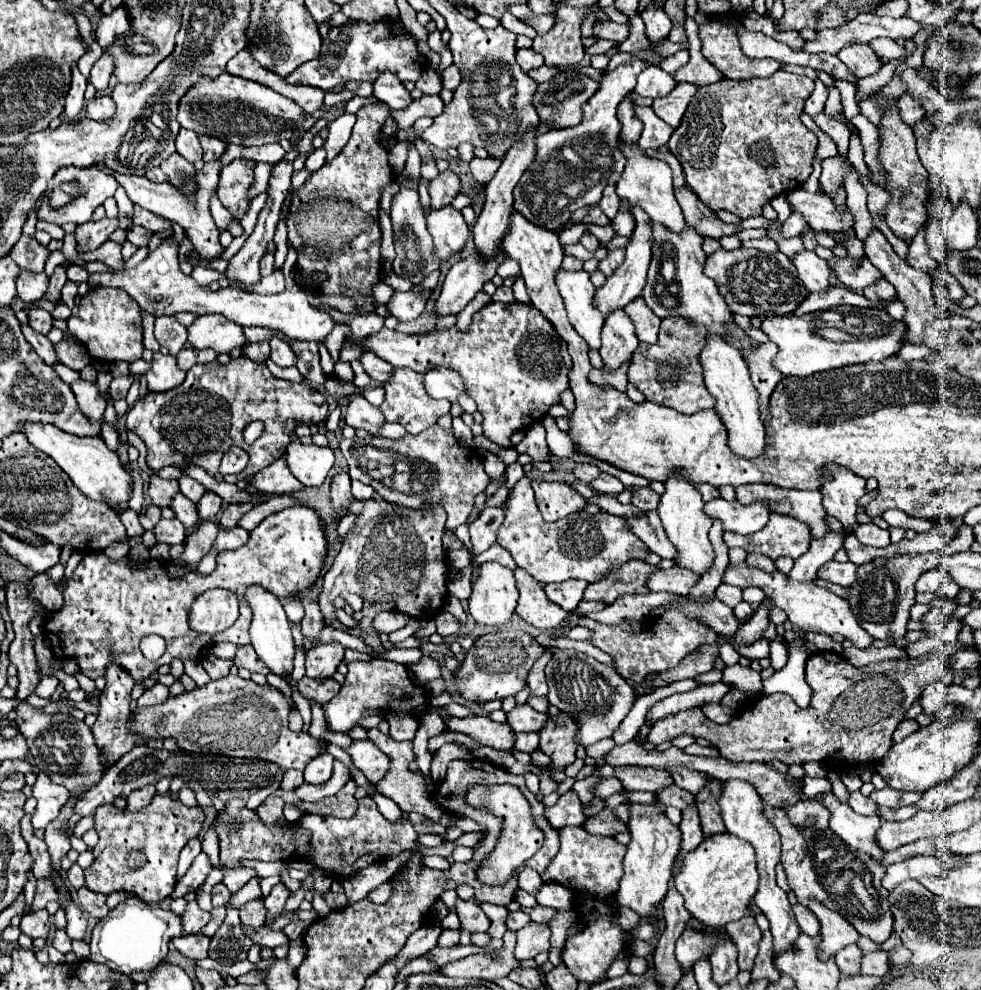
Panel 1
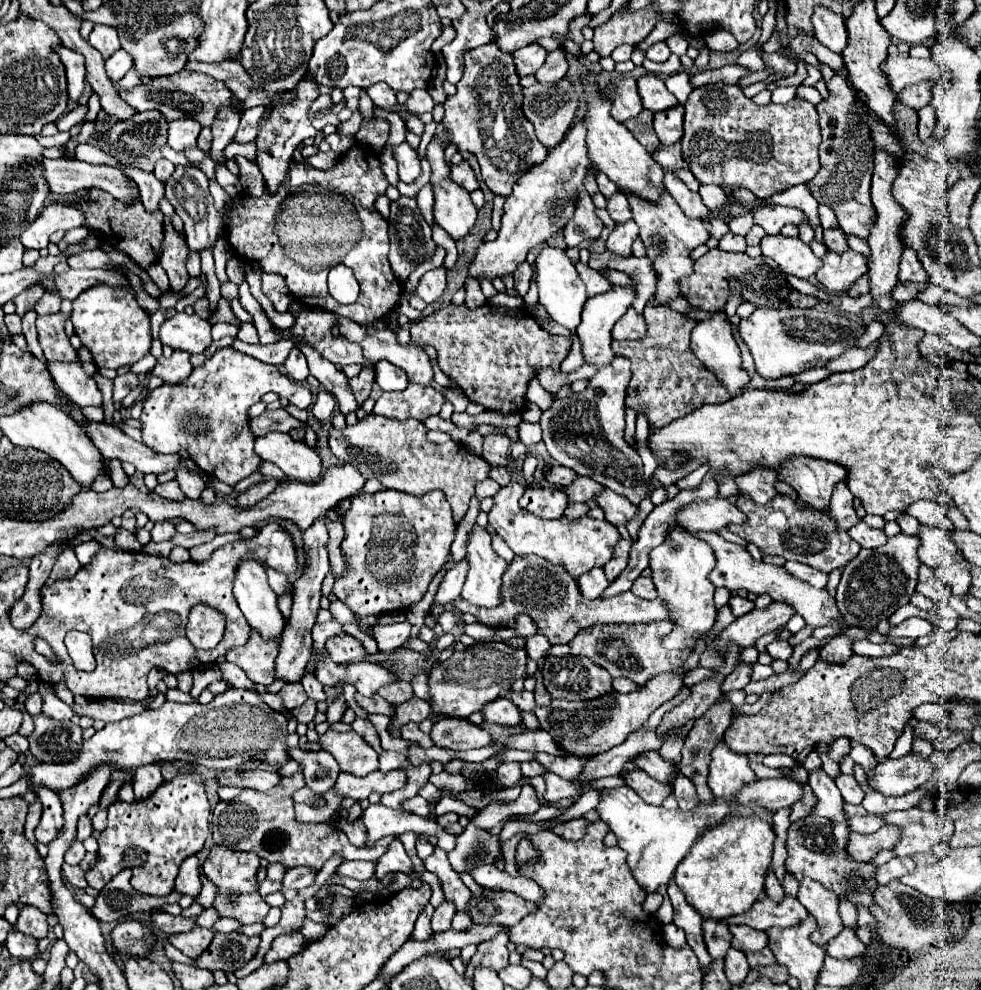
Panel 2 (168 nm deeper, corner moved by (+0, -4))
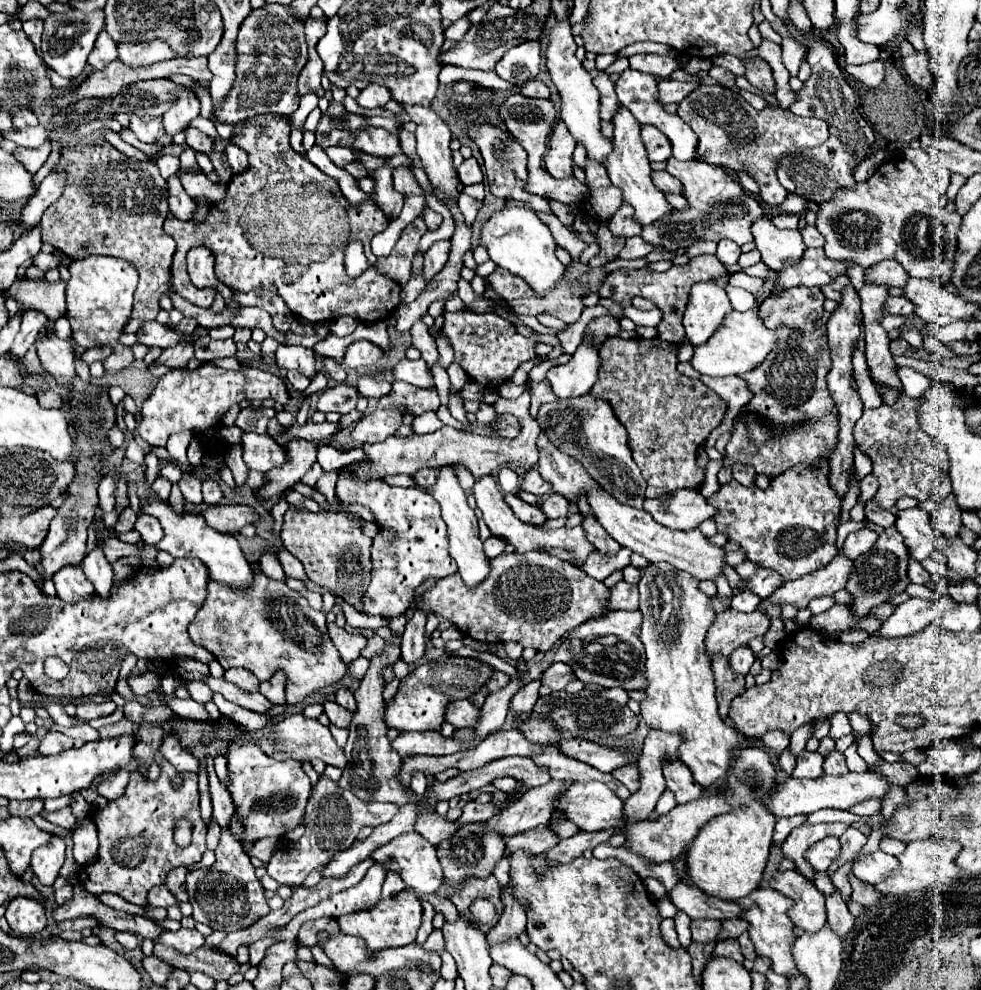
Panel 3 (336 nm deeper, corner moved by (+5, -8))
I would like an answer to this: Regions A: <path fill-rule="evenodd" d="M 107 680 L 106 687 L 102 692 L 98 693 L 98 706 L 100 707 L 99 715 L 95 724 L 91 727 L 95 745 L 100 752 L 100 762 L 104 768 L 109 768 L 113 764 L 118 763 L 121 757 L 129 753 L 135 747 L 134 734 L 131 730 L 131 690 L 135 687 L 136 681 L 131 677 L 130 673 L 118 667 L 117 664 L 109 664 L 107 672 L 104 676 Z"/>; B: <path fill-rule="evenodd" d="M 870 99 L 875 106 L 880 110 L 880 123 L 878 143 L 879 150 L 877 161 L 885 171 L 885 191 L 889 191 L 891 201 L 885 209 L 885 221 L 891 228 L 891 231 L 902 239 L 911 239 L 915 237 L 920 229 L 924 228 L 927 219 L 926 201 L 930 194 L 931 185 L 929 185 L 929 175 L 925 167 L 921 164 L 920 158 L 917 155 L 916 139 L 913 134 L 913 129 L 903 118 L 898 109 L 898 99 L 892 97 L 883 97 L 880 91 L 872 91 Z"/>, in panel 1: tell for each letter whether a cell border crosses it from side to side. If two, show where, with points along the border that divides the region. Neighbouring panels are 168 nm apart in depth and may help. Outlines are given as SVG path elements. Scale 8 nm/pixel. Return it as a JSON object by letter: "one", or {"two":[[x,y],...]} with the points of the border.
{"A":"one","B":"one"}

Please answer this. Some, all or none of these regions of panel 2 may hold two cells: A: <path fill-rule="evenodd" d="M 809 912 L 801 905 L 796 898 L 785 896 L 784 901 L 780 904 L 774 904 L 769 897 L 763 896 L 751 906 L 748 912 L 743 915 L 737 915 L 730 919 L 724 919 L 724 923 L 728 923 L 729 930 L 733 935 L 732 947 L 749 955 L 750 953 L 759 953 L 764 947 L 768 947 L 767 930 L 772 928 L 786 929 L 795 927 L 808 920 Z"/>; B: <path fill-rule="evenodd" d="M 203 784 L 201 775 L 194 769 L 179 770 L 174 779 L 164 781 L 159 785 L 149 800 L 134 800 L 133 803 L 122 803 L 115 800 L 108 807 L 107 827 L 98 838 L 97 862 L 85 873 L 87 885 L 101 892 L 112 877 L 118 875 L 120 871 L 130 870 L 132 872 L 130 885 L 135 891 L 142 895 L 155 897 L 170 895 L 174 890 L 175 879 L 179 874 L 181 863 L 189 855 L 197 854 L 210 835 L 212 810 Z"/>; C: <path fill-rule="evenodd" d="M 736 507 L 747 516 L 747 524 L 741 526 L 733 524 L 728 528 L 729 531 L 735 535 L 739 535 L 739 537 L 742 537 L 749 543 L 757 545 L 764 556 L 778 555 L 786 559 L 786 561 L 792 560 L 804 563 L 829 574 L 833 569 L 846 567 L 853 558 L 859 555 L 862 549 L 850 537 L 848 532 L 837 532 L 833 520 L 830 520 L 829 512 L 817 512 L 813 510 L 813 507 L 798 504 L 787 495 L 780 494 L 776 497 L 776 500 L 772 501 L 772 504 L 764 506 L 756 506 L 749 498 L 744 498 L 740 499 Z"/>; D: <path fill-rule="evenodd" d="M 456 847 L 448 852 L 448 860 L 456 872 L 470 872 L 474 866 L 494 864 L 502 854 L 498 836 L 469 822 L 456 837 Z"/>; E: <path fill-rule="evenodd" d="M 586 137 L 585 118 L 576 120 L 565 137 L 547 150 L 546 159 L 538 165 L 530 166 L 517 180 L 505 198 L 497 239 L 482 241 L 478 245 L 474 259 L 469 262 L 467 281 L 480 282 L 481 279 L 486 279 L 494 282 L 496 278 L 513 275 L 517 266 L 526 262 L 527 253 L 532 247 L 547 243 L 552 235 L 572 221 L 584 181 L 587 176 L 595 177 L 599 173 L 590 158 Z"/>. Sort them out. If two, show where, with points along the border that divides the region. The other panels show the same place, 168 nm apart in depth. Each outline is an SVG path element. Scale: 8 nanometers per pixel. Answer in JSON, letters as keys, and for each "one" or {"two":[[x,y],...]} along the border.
{"A":{"two":[[728,924],[747,924],[765,932]]},"B":"one","C":"one","D":"one","E":"one"}

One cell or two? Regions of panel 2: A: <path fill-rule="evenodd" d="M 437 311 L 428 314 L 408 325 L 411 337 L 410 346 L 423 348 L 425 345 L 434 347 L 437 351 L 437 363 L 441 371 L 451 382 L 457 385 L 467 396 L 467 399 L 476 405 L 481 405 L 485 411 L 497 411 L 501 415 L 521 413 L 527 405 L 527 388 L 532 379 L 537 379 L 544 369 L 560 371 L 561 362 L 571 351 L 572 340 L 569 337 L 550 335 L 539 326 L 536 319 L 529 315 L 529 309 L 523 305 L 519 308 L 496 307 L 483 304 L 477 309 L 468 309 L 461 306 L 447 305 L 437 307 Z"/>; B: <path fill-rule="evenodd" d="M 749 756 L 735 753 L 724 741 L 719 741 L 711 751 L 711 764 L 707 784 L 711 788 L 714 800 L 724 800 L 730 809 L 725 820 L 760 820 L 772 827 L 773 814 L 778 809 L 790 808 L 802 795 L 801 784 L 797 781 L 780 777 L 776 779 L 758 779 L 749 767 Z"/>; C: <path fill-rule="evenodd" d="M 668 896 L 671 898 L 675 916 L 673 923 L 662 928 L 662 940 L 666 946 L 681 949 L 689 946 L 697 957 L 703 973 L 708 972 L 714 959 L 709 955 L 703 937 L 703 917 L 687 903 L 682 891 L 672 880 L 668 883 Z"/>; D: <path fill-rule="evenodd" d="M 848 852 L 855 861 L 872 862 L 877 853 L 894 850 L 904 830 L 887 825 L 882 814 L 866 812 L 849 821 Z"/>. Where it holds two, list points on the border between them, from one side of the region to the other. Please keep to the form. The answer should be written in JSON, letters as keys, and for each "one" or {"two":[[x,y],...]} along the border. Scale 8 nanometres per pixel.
{"A":"one","B":{"two":[[758,779],[747,784],[737,799],[742,804],[763,806],[773,813]]},"C":{"two":[[673,922],[683,931],[687,945]]},"D":{"two":[[886,825],[869,833],[851,831]]}}

